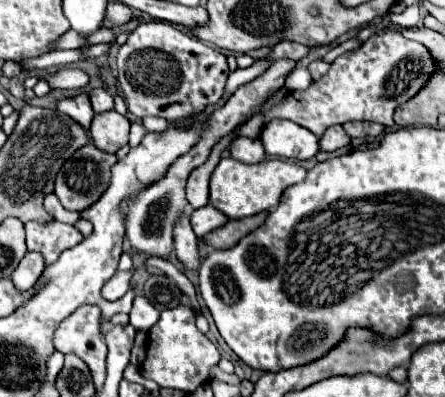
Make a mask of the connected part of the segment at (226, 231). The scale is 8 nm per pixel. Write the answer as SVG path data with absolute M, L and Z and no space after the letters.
M261 212L257 216L251 216L251 218L241 218L241 220L229 220L223 228L217 228L213 232L209 232L207 236L203 236L203 242L217 248L217 250L223 250L223 248L233 248L243 236L247 236L249 232L253 232L255 228L259 228L265 220L267 212Z

